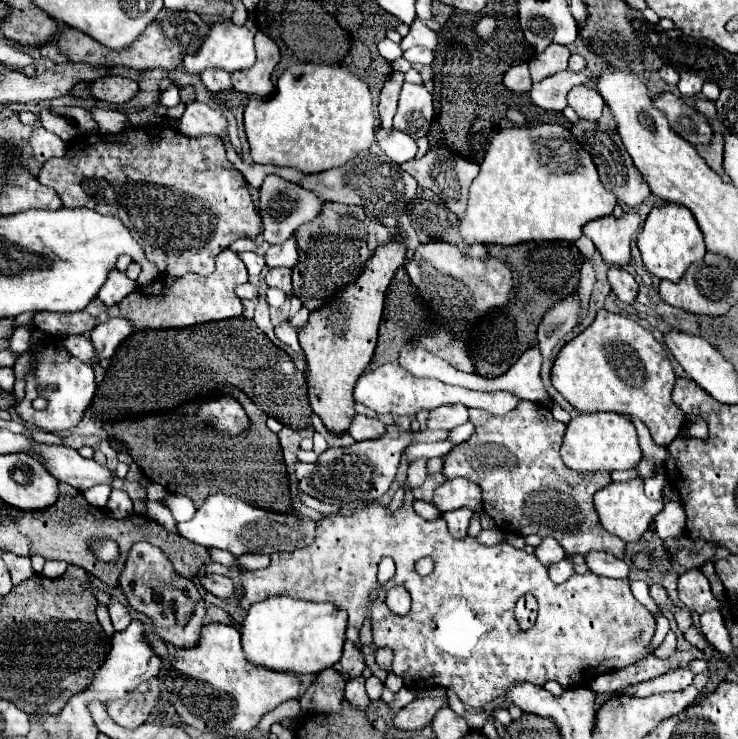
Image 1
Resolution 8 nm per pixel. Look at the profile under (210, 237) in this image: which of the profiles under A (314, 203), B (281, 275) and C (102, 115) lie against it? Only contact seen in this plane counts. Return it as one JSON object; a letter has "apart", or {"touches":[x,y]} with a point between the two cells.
{"A":{"touches":[259,213]},"B":"apart","C":{"touches":[115,132]}}

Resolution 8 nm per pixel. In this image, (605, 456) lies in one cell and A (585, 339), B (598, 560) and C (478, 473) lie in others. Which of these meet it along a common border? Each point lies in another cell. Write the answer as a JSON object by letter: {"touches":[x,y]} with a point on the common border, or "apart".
{"A":{"touches":[607,411]},"B":"apart","C":{"touches":[570,467]}}

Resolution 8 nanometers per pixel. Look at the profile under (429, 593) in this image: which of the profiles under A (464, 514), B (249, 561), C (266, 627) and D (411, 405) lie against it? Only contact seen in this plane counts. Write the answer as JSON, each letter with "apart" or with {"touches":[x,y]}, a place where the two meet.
{"A":{"touches":[449,530]},"B":{"touches":[261,568]},"C":{"touches":[307,601]},"D":"apart"}

